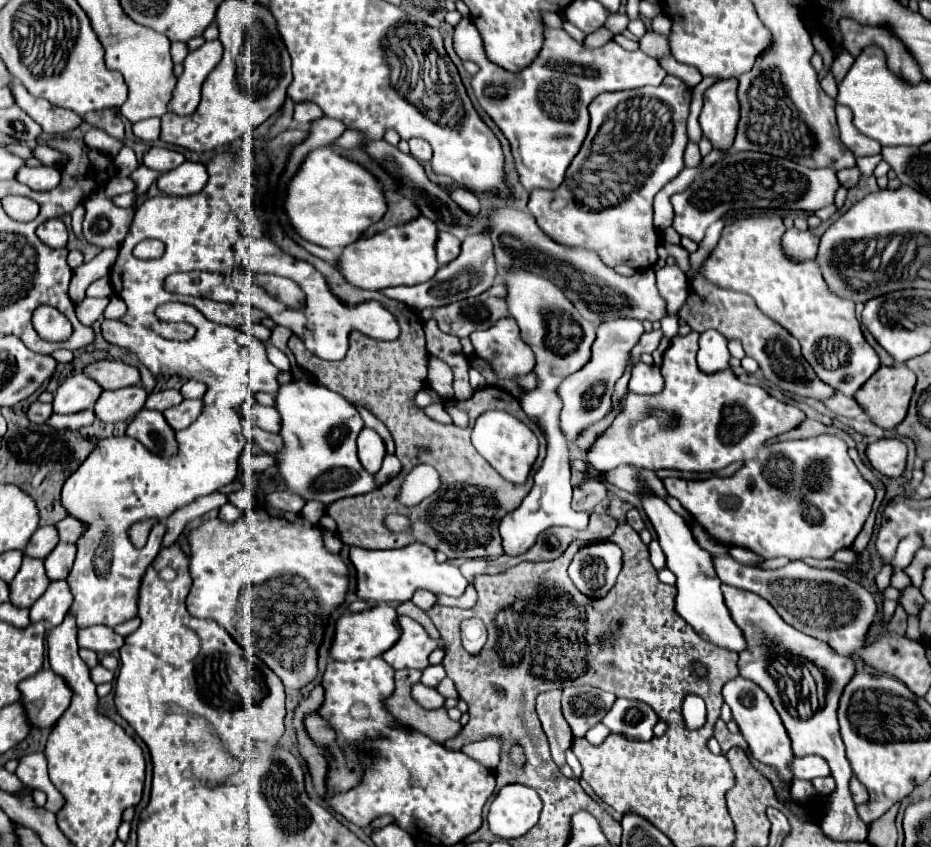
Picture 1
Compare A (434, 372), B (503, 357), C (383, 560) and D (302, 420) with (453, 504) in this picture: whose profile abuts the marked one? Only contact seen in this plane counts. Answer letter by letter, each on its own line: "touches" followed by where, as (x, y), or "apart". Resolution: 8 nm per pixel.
A: touches (426, 369)
B: touches (506, 390)
C: touches (395, 548)
D: touches (337, 393)

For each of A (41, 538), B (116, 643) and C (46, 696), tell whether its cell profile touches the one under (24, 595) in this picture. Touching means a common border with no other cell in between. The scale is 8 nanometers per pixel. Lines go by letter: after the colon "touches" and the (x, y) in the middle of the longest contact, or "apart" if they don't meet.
A: touches (35, 557)
B: apart
C: apart

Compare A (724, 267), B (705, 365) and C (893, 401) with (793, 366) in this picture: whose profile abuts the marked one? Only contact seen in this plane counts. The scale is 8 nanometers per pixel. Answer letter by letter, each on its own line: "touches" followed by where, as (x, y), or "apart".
A: touches (773, 321)
B: touches (715, 331)
C: apart

